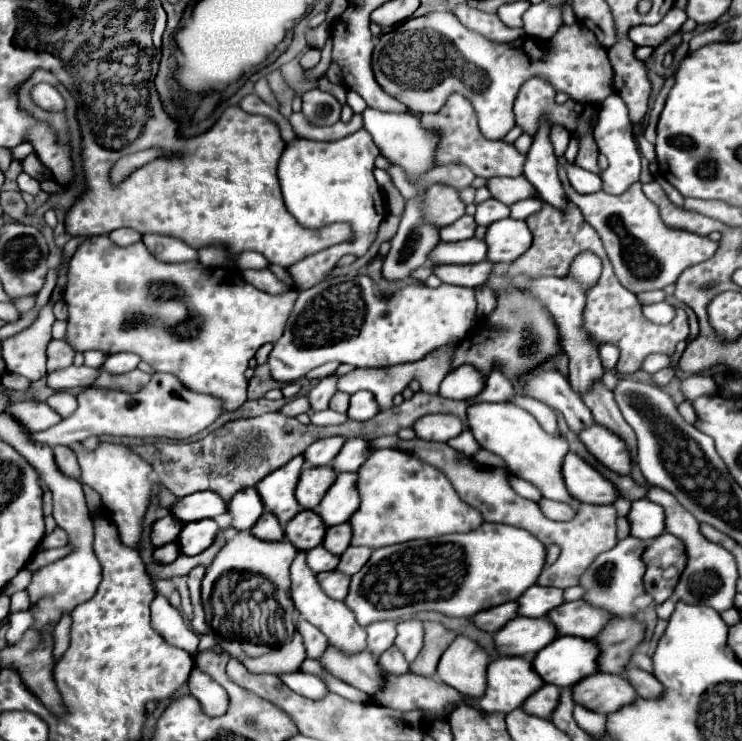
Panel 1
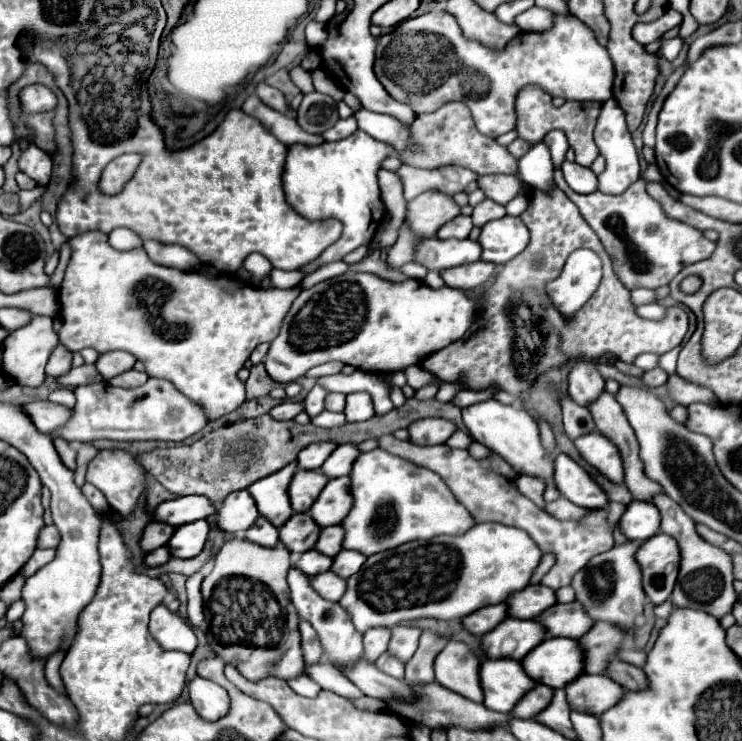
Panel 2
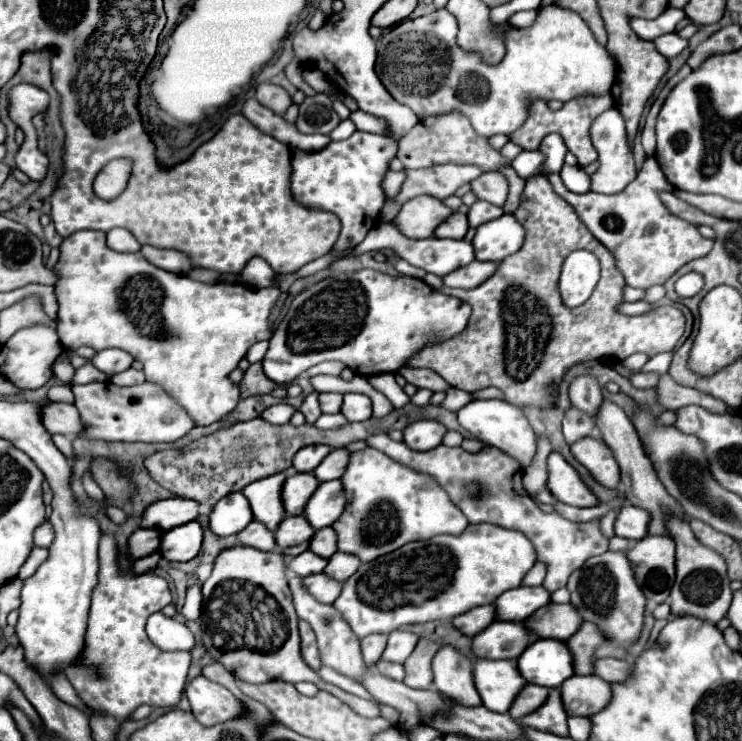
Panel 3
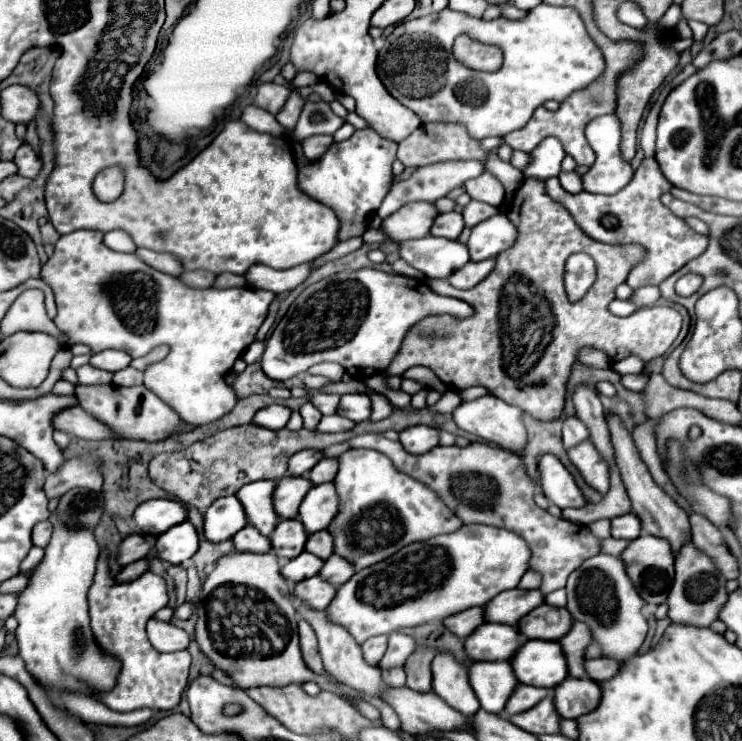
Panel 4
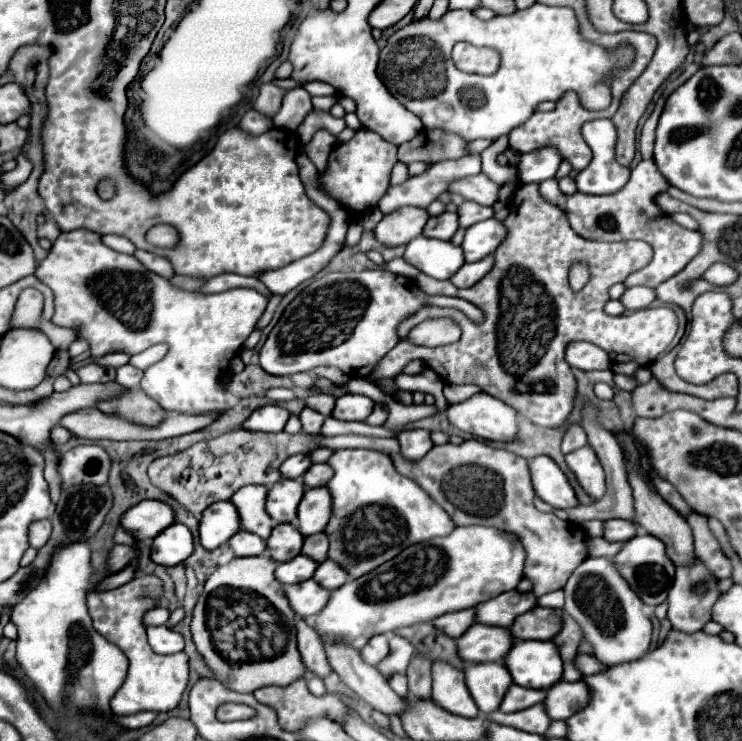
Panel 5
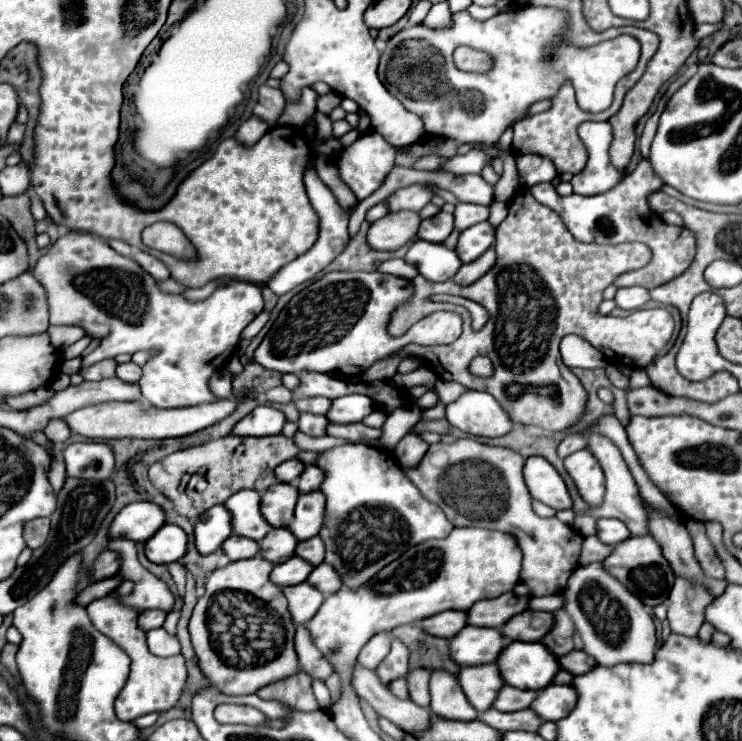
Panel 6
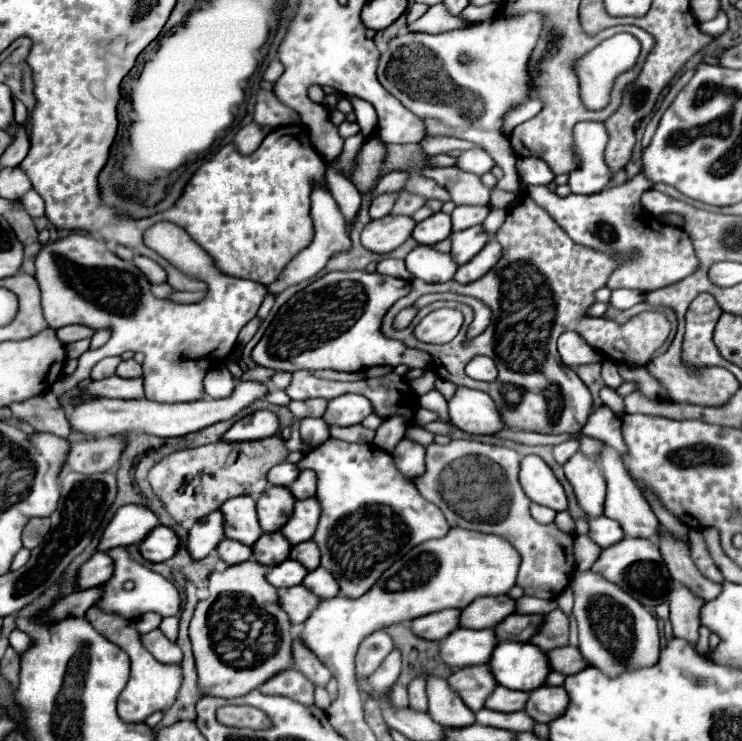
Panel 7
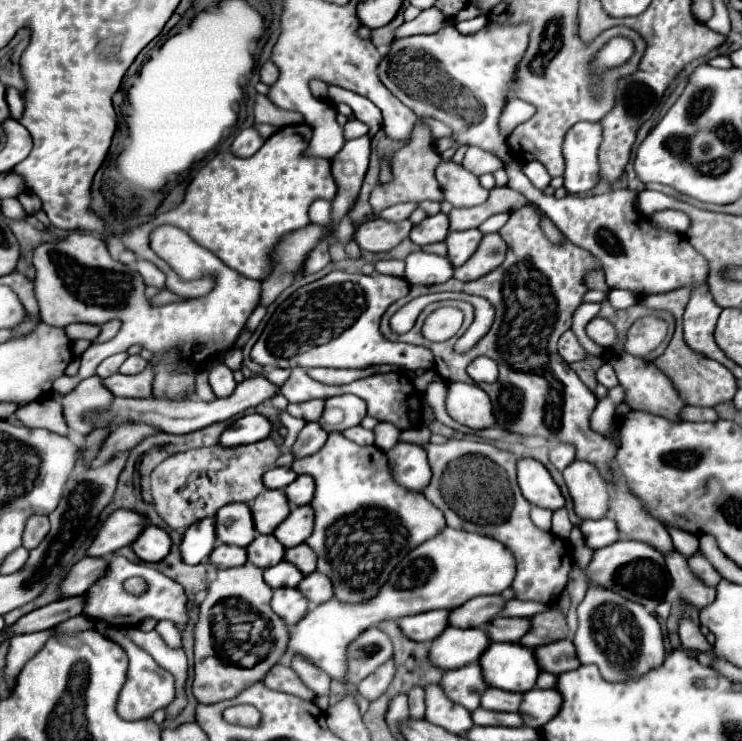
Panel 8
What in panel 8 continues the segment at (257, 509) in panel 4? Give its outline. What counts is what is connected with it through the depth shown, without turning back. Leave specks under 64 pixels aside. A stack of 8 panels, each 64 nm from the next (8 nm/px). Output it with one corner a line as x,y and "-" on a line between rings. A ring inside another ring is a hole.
226,504
216,512
218,544
234,544
246,548
254,538
254,522
248,504

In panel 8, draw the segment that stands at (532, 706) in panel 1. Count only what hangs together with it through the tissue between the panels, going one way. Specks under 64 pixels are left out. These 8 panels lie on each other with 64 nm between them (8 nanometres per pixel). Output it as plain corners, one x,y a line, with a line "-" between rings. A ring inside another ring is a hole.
488,688
482,694
482,708
486,710
498,710
498,712
518,712
522,694
506,692
498,688

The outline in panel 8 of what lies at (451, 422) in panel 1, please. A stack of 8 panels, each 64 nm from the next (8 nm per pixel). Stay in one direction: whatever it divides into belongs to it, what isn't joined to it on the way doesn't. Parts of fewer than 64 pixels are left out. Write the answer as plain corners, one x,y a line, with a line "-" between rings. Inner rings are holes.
398,442
392,450
386,452
386,456
394,480
410,492
424,494
424,490
432,480
432,470
426,458
426,450
418,444

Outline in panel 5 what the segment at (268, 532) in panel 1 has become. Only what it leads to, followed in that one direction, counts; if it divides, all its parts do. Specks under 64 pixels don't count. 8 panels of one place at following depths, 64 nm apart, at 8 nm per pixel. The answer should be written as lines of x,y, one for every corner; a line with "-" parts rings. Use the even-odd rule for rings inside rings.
236,532
230,540
228,546
232,548
234,556
260,556
266,550
266,544
262,538
250,534
250,532

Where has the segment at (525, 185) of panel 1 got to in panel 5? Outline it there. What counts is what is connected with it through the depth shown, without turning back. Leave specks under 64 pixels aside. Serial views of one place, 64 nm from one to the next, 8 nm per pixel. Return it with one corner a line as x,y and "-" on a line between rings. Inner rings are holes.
482,174
476,176
466,176
464,180
454,180
454,184
450,184
450,192
460,194
466,200
484,204
484,206
492,206
496,202
496,194
498,194
498,184
494,184
492,180
488,180

